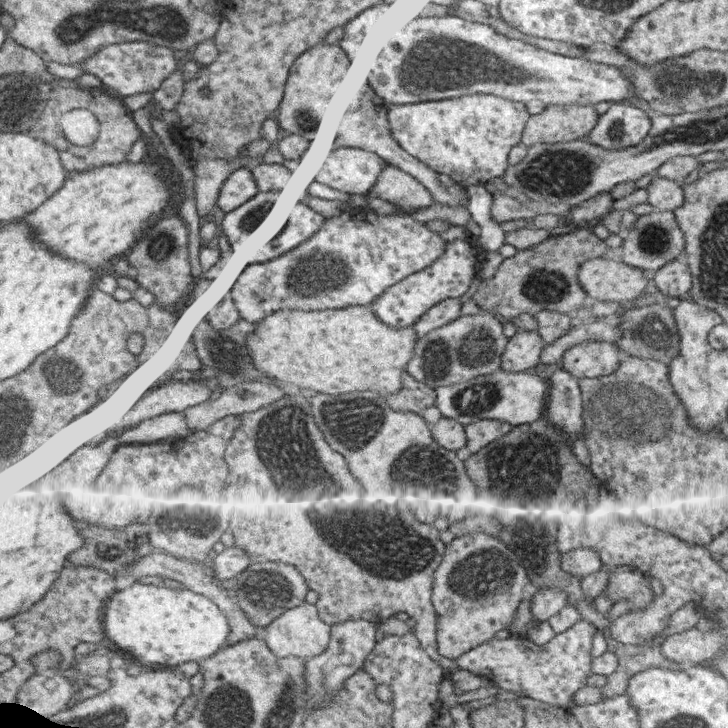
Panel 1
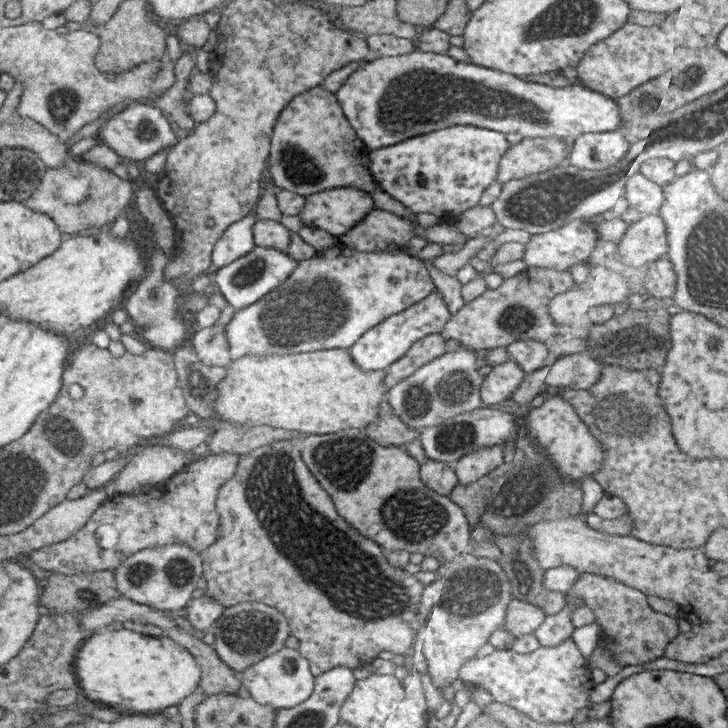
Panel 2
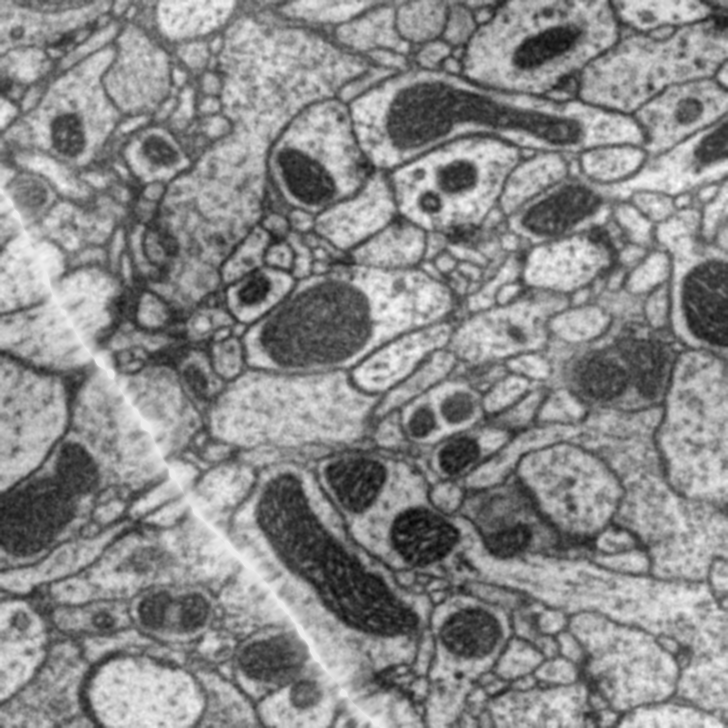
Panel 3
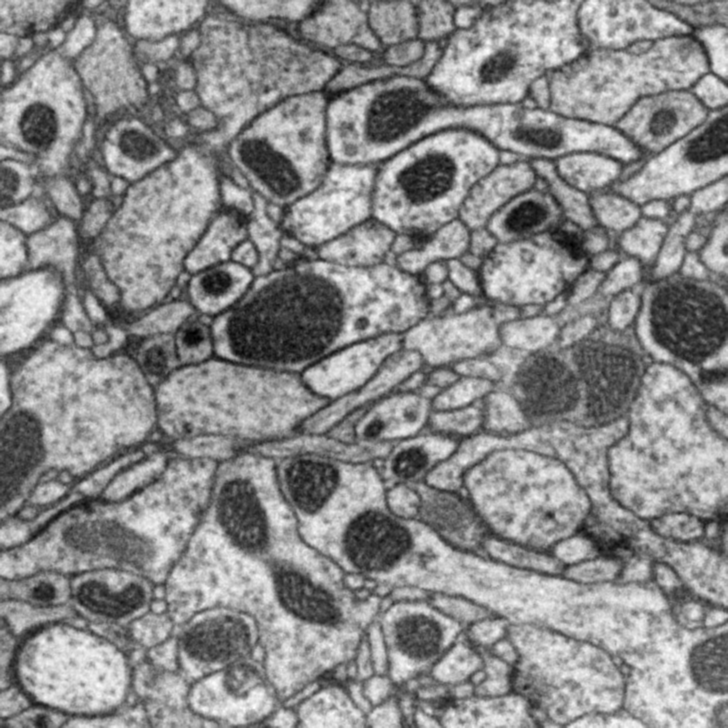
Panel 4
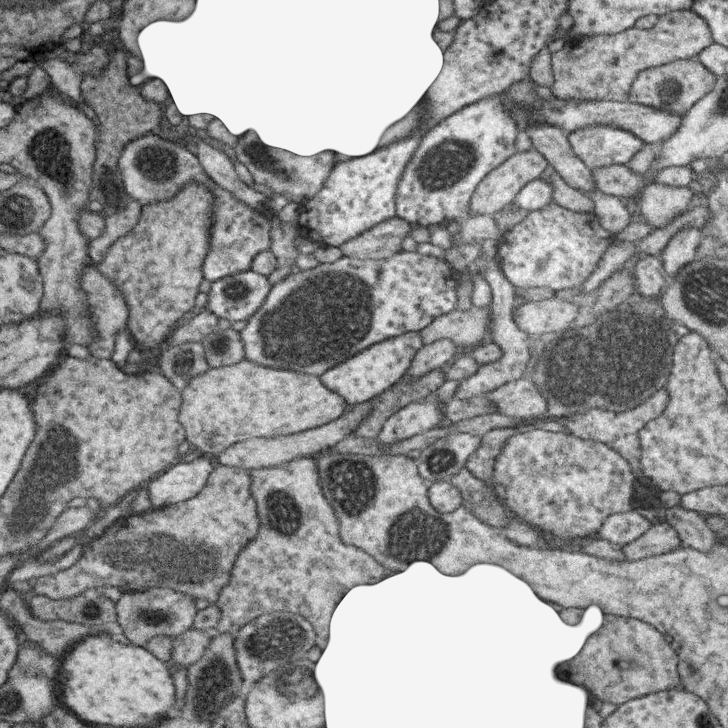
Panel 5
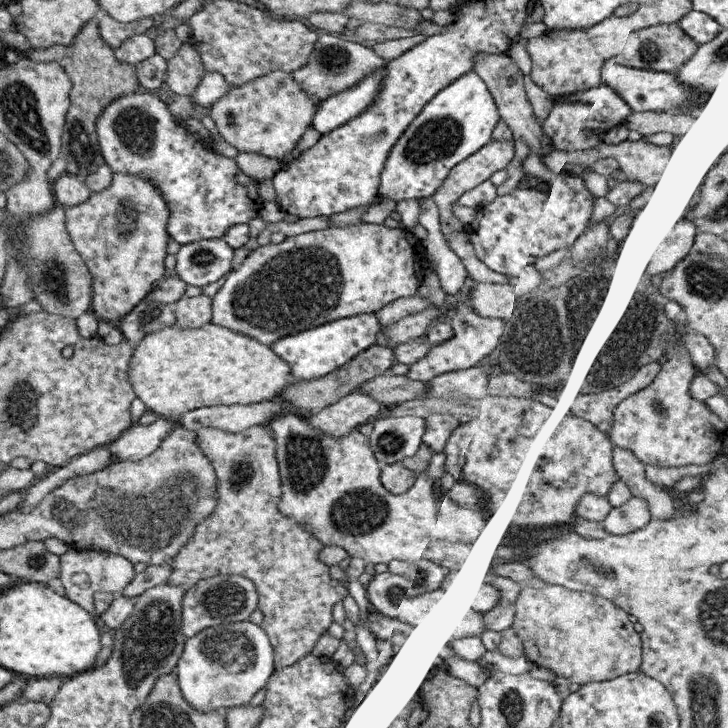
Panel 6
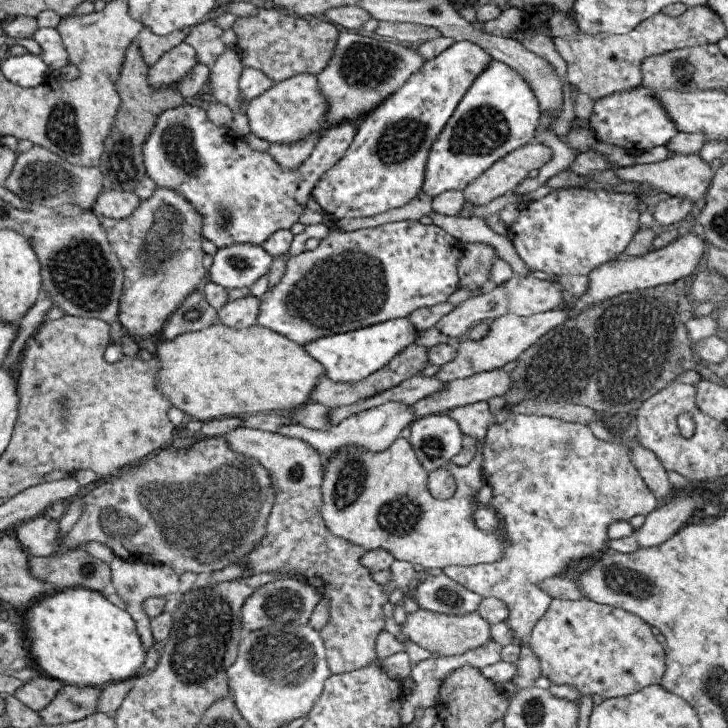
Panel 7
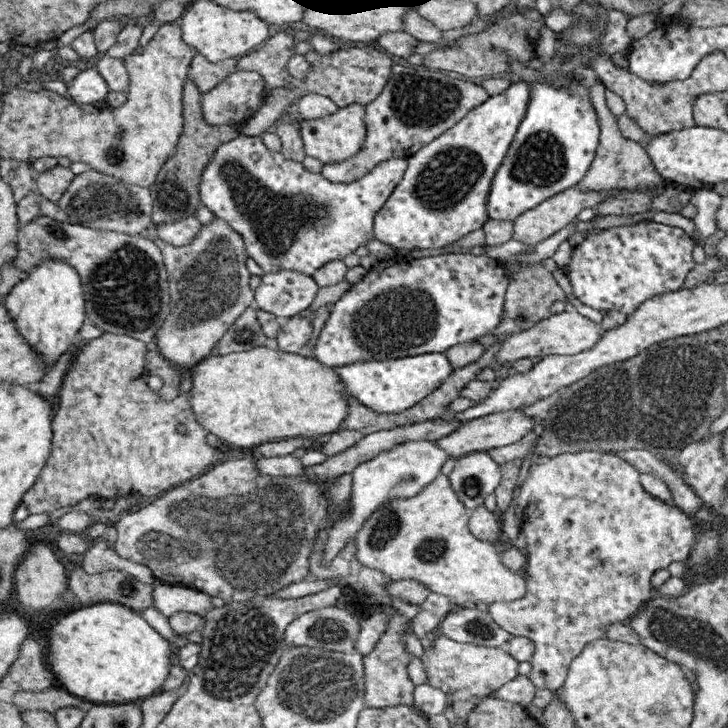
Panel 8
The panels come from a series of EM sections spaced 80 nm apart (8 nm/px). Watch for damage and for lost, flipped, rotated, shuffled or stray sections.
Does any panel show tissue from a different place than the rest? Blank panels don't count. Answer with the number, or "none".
none

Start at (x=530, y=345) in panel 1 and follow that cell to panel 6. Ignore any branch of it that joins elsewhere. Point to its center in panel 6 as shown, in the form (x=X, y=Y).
(x=473, y=338)

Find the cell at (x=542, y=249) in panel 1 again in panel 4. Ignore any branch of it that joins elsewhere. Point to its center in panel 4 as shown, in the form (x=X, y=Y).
(x=442, y=340)

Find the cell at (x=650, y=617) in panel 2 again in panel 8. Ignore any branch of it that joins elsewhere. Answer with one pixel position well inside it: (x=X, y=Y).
(x=630, y=691)

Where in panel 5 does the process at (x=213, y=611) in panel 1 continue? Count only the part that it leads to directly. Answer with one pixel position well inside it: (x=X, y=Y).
(x=104, y=683)

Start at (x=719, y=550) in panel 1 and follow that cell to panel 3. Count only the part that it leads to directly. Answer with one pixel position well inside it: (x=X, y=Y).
(x=724, y=579)

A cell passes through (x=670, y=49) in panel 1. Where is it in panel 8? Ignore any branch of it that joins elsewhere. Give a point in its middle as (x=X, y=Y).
(x=661, y=109)

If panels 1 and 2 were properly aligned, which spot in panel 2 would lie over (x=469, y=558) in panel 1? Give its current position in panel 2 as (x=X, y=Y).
(x=458, y=573)

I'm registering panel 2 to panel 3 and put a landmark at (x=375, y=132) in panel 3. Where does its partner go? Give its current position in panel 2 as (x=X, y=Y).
(x=368, y=116)

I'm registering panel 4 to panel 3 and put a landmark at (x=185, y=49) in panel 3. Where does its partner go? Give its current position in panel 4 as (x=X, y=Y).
(x=161, y=39)

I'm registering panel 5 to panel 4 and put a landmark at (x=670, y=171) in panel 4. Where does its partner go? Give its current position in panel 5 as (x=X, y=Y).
(x=682, y=142)

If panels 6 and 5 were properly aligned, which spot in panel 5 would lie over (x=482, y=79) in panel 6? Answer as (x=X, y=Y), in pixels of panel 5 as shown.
(x=501, y=95)

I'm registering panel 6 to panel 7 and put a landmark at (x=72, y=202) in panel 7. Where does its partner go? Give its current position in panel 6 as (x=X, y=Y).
(x=32, y=193)

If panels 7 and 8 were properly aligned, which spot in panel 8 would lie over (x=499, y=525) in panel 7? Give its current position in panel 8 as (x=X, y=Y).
(x=539, y=561)

